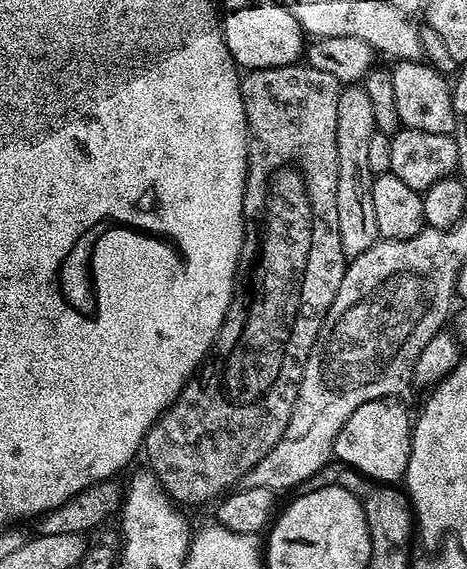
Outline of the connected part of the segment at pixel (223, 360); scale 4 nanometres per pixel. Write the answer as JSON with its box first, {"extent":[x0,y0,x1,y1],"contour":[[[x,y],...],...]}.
{"extent":[143,63,346,505],"contour":[[[303,63],[287,64],[281,68],[254,68],[245,71],[240,77],[240,93],[248,119],[248,181],[244,187],[244,245],[240,251],[240,266],[236,291],[228,307],[226,318],[218,330],[212,350],[200,365],[195,376],[180,391],[180,397],[166,409],[156,425],[146,434],[143,455],[148,455],[151,475],[164,486],[165,492],[177,505],[204,504],[214,496],[219,497],[233,486],[239,485],[244,476],[282,438],[286,426],[290,422],[292,407],[300,389],[300,380],[304,377],[304,363],[312,353],[312,347],[320,333],[322,322],[338,294],[338,286],[342,286],[342,278],[346,271],[346,257],[342,250],[342,238],[338,230],[338,142],[336,141],[336,123],[338,122],[338,98],[341,90],[340,81],[322,70],[314,70]]]}

